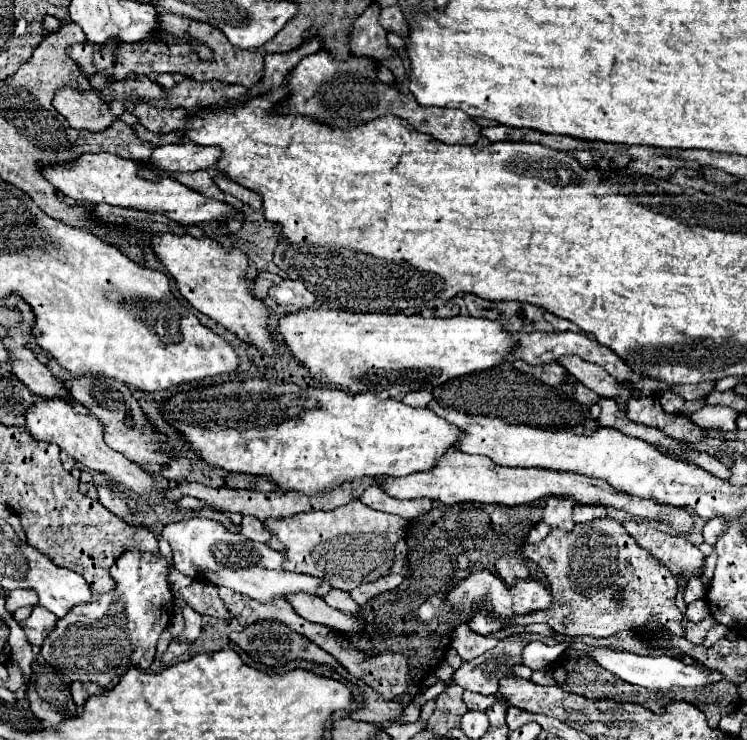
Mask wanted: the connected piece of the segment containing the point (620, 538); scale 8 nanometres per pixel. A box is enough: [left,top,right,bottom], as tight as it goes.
[516,517,686,637]

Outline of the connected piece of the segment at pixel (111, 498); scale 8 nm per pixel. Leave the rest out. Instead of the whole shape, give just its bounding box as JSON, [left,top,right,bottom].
[98,487,130,517]

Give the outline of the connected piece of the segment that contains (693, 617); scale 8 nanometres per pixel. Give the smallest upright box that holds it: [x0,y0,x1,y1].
[686,599,710,623]

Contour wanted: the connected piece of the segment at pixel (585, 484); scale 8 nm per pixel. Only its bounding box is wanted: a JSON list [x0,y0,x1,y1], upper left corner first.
[382,449,694,535]

